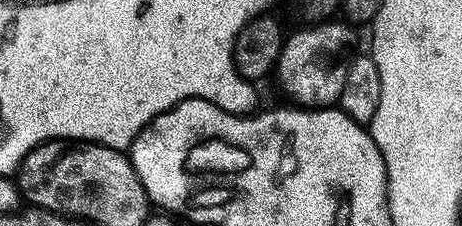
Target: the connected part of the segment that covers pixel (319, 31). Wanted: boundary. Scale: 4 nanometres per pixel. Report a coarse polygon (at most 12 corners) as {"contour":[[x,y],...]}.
{"contour":[[345,21],[286,38],[275,80],[290,104],[329,109],[355,54]]}

